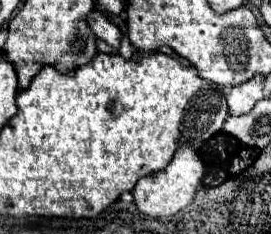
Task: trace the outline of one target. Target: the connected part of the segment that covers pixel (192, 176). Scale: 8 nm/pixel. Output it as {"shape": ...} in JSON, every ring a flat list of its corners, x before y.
{"shape":[[180,145,174,159,170,161,170,165,166,169,142,177,138,181,138,185,134,187,134,201,136,201,138,211,142,211,144,215,152,215,152,217,176,215,180,209,184,209,186,205,192,203,196,187,202,181,202,175,204,175,204,163,202,163,202,157,198,155,196,147]]}

